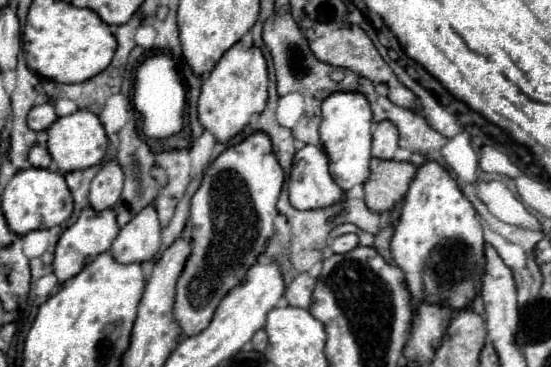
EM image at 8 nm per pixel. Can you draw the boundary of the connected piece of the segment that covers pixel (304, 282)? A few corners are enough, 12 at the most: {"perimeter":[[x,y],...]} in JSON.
{"perimeter":[[298,274],[286,288],[290,306],[308,308],[316,278]]}

